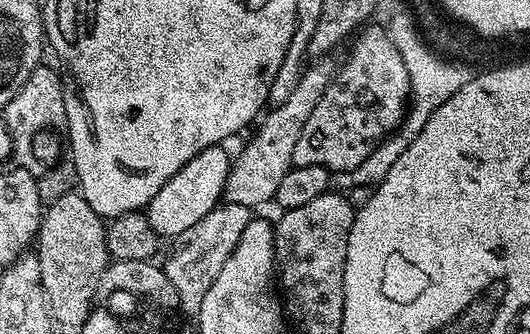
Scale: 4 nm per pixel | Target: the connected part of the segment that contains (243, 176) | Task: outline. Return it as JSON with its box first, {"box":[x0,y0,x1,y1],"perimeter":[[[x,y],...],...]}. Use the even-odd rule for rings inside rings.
{"box":[223,58,337,210],"perimeter":[[[320,58],[309,63],[290,98],[286,102],[275,105],[271,109],[273,112],[269,111],[259,121],[261,124],[256,137],[241,150],[240,157],[236,156],[231,161],[223,194],[223,199],[227,203],[259,210],[263,204],[271,205],[275,201],[278,185],[294,166],[292,159],[294,146],[298,146],[298,134],[302,134],[302,126],[306,126],[310,114],[314,114],[314,106],[318,106],[322,94],[332,85],[337,71],[337,61],[332,61],[332,58]]]}

